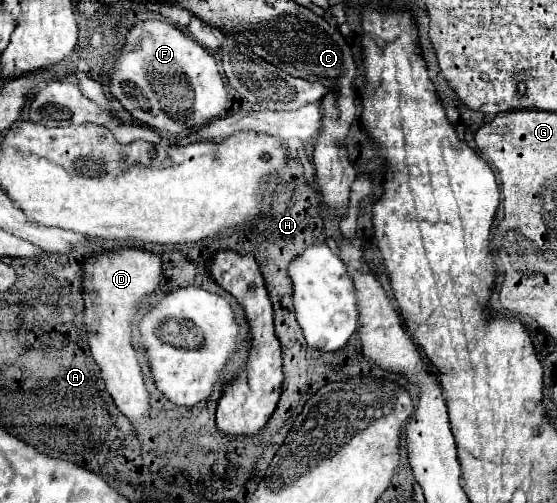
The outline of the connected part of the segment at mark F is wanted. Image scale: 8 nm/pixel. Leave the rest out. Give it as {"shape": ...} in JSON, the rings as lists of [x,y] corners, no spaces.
{"shape":[[[160,20],[136,22],[130,28],[126,44],[108,70],[108,76],[110,96],[118,100],[136,122],[164,136],[186,134],[208,124],[222,116],[230,100],[214,56],[190,36]]]}

